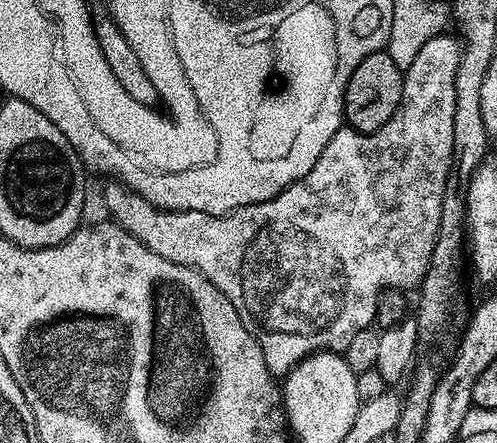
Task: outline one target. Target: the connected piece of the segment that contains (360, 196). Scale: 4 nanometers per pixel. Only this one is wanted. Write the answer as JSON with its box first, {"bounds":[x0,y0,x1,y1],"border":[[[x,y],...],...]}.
{"bounds":[104,34,461,378],"border":[[[441,34],[430,38],[422,50],[414,57],[414,62],[404,72],[404,85],[402,86],[402,98],[398,102],[398,110],[378,130],[373,132],[355,132],[353,128],[341,126],[326,142],[326,150],[314,162],[314,166],[305,176],[295,180],[294,183],[283,188],[273,200],[247,204],[245,208],[235,208],[224,216],[211,216],[201,212],[170,212],[166,208],[156,208],[153,204],[132,191],[123,182],[108,182],[104,188],[104,208],[109,212],[111,219],[121,228],[131,232],[132,235],[149,248],[154,254],[166,258],[175,264],[181,264],[187,268],[196,268],[207,280],[214,282],[230,302],[234,302],[234,310],[242,318],[246,330],[250,330],[253,338],[262,346],[262,358],[266,358],[266,366],[272,371],[273,377],[280,378],[292,371],[293,366],[301,364],[307,356],[314,352],[339,352],[343,353],[346,346],[350,346],[354,334],[358,330],[373,327],[376,318],[376,303],[380,293],[388,288],[401,290],[415,289],[420,281],[428,273],[428,266],[432,259],[434,242],[438,235],[438,226],[442,218],[442,198],[446,190],[448,175],[452,173],[452,155],[454,154],[454,74],[458,74],[458,62],[460,61],[461,41],[449,34]]]}

